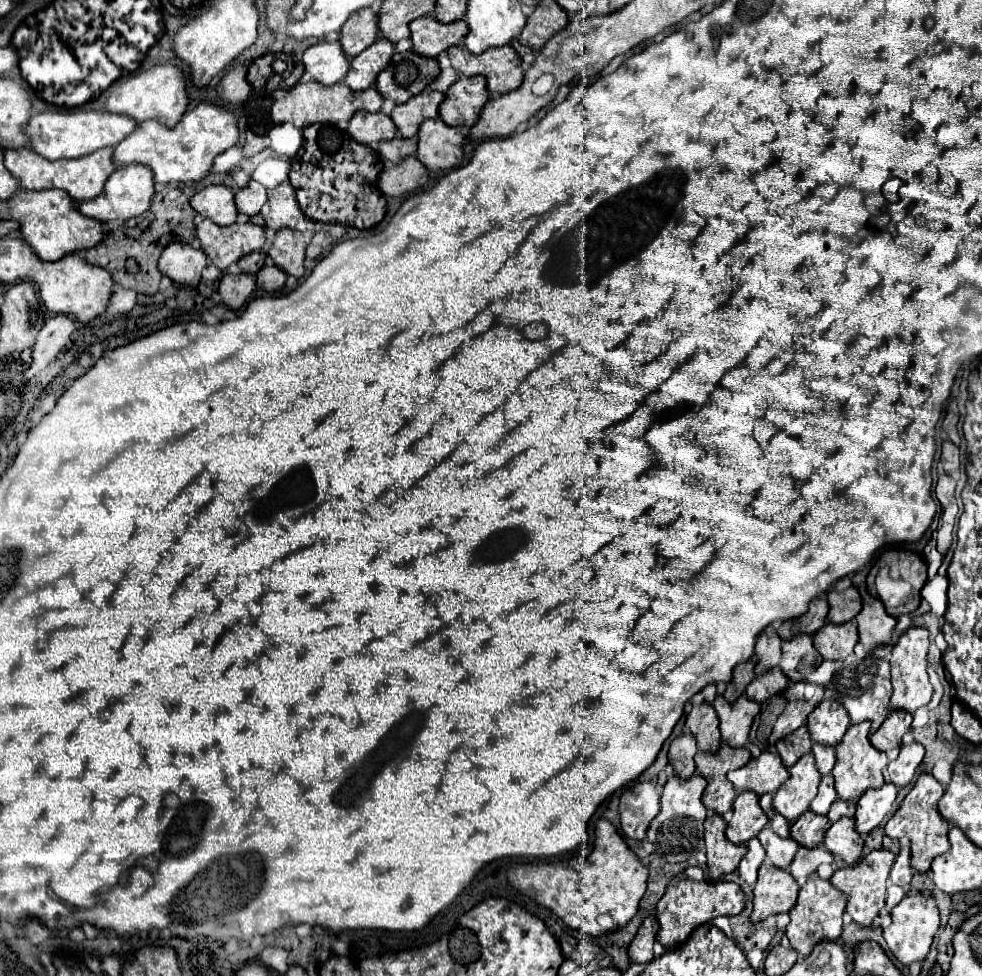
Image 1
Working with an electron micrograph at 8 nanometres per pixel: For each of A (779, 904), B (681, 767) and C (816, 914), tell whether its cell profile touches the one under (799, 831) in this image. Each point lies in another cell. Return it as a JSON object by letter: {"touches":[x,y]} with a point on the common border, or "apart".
{"A":"apart","B":"apart","C":"apart"}

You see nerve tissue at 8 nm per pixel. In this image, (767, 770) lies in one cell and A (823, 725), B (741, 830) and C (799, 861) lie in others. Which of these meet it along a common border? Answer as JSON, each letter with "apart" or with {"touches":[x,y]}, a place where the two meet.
{"A":"apart","B":{"touches":[751,791]},"C":"apart"}

